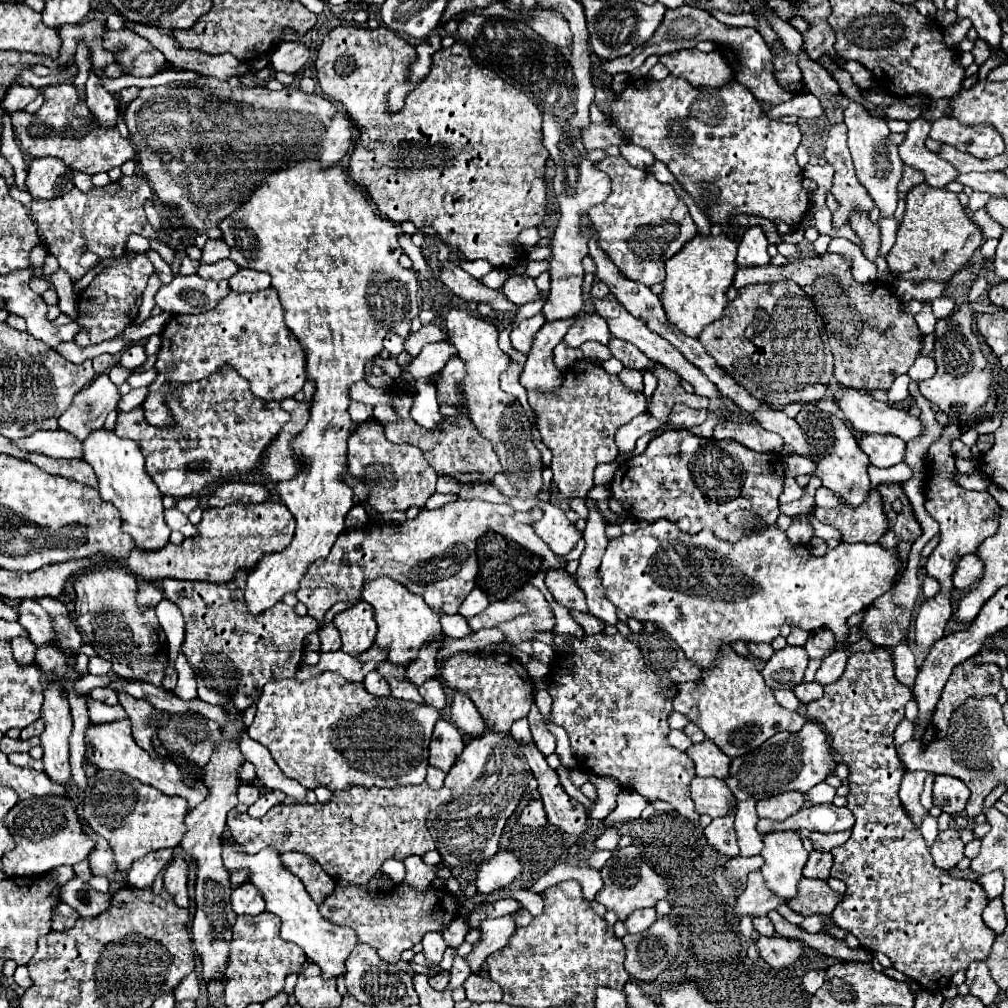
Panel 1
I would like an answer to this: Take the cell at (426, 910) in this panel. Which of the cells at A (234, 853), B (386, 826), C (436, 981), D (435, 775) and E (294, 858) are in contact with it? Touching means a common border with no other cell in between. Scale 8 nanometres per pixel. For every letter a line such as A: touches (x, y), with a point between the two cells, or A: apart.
A: touches (338, 924)
B: touches (351, 884)
C: apart
D: apart
E: touches (329, 896)

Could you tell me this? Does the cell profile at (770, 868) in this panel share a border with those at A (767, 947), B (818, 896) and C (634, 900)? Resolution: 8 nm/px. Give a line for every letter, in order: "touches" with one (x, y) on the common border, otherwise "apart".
A: apart
B: touches (797, 890)
C: apart

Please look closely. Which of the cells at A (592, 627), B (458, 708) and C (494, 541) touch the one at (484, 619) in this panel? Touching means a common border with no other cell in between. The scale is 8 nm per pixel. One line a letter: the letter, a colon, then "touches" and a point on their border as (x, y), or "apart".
A: apart
B: apart
C: touches (501, 599)

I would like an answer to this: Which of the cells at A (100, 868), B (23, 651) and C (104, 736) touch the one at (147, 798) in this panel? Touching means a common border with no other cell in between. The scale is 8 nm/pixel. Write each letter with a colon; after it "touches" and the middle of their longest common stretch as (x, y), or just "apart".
A: touches (106, 840)
B: apart
C: touches (148, 784)

